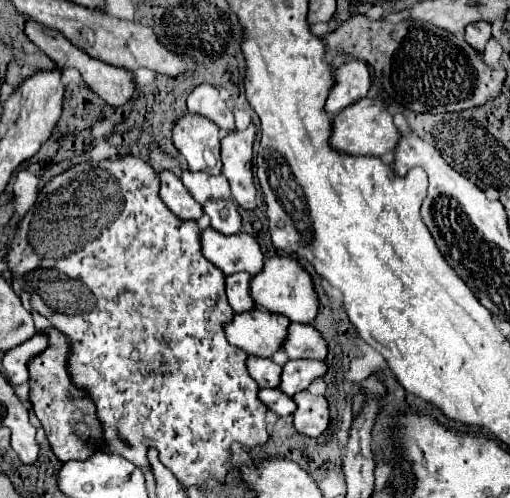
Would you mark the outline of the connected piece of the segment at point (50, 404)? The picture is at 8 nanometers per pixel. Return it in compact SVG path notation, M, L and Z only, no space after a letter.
M45 328L43 334L49 336L49 346L29 362L31 408L37 414L41 426L47 434L53 454L61 462L87 460L97 450L93 446L85 446L87 444L85 432L91 430L93 442L99 442L99 426L97 426L99 422L95 420L95 406L91 404L91 400L87 400L87 396L83 396L83 392L79 392L71 384L71 380L67 376L67 366L65 366L67 364L67 338L55 328Z

